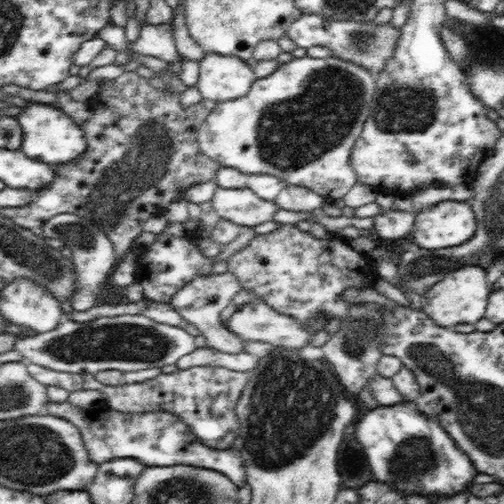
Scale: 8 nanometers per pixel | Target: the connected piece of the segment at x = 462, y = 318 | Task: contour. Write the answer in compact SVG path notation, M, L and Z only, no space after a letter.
M470 265L454 270L433 284L421 295L421 310L424 311L436 325L450 327L467 322L474 324L485 317L488 298L491 289L486 279L486 267L481 265Z

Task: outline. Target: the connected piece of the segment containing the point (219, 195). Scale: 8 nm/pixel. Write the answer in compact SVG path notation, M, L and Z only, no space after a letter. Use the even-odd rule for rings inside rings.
M247 186L235 189L218 187L211 198L211 204L216 217L248 227L270 222L280 210L275 201L260 198Z

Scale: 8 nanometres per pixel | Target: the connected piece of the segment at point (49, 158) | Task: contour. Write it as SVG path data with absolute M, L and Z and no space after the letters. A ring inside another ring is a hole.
M28 101L17 116L22 129L22 152L34 161L61 165L73 163L86 150L87 142L80 128L68 114L58 106Z

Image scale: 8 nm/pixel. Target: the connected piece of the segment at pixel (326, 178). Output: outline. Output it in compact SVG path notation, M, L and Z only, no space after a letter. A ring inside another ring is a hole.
M295 58L286 62L286 64L278 65L272 74L264 78L257 78L251 86L251 89L240 98L217 102L213 105L213 109L205 117L204 124L200 126L200 132L197 136L197 142L200 143L202 154L208 156L212 160L219 162L222 167L236 168L236 170L246 173L247 175L269 174L274 175L286 182L288 185L305 186L312 191L320 194L325 198L339 199L342 198L357 183L355 172L352 170L349 158L352 147L361 136L362 130L368 116L370 115L371 102L376 90L377 75L362 66L350 63L340 58Z

